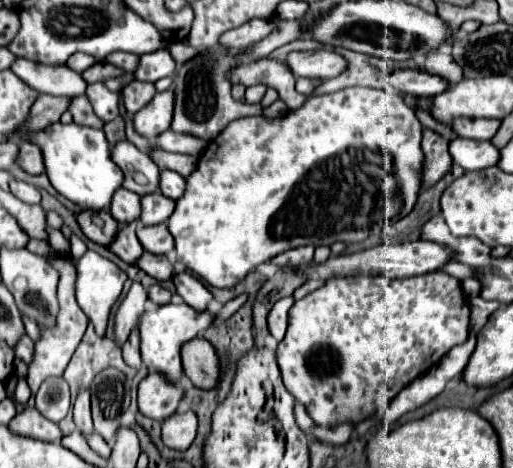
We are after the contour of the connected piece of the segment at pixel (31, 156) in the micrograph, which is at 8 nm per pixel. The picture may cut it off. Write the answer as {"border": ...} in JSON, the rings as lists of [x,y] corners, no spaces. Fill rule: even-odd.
{"border":[[[20,142],[18,144],[18,158],[16,164],[28,172],[28,174],[42,174],[44,172],[44,162],[42,162],[42,152],[38,146],[30,142]]]}

